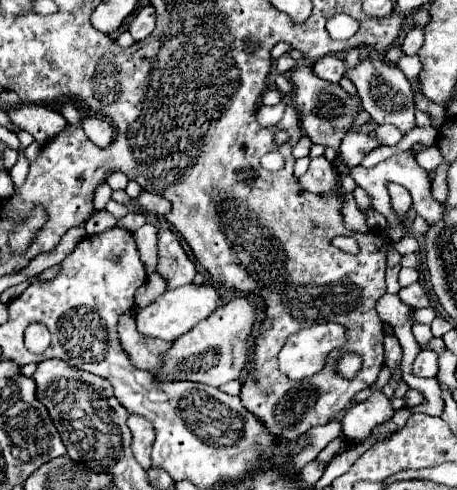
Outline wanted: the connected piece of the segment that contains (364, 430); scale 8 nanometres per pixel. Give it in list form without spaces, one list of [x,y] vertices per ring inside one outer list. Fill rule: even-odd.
[[[383,367],[379,379],[373,385],[373,395],[359,405],[349,407],[349,411],[343,417],[343,433],[347,437],[347,441],[351,443],[359,443],[363,439],[367,439],[371,435],[371,431],[389,421],[395,413],[395,409],[391,407],[391,401],[381,393],[381,387],[389,381],[389,369]]]

